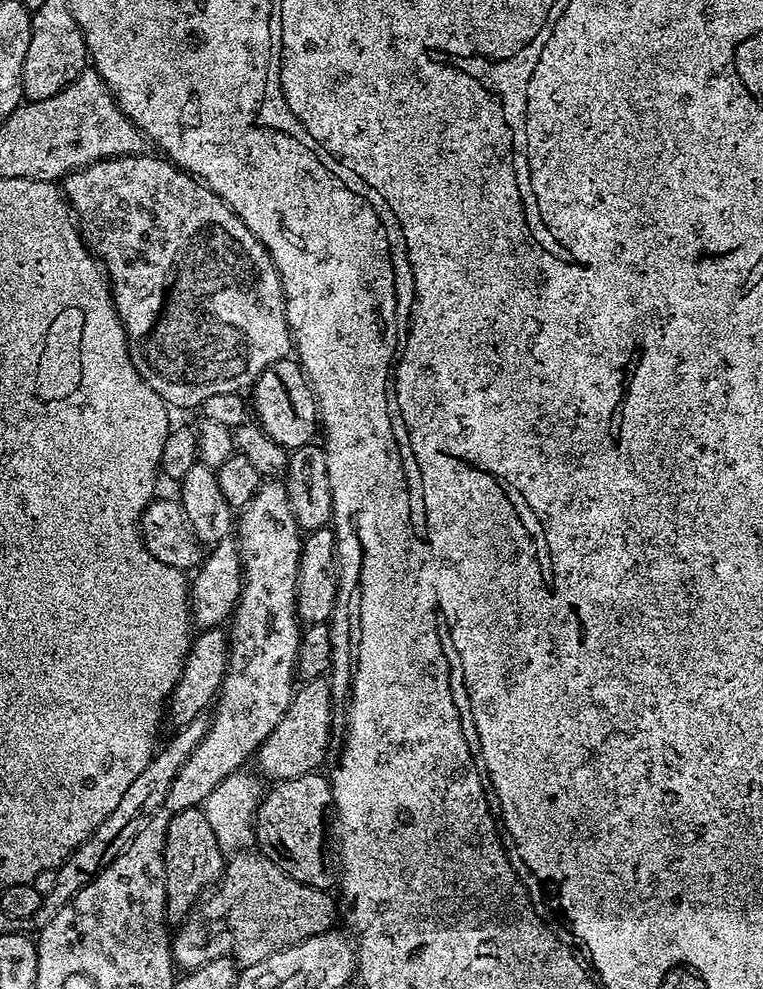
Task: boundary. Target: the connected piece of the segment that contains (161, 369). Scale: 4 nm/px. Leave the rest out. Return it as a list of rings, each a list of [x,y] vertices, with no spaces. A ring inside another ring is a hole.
[[[148,155],[115,156],[109,160],[88,164],[85,168],[77,168],[64,177],[62,191],[69,209],[74,213],[85,248],[99,260],[100,267],[106,273],[112,302],[116,306],[116,317],[124,327],[124,338],[128,342],[128,353],[134,370],[144,379],[146,386],[150,386],[150,390],[154,390],[164,399],[165,404],[173,409],[196,410],[202,402],[206,402],[206,398],[210,398],[210,394],[243,393],[245,389],[255,384],[262,370],[266,370],[274,362],[285,359],[293,351],[292,333],[288,331],[288,315],[284,313],[284,291],[280,286],[280,275],[268,252],[258,242],[258,238],[254,238],[254,234],[246,230],[242,218],[238,218],[238,214],[230,210],[227,202],[218,198],[218,194],[214,194],[214,190],[207,188],[199,178],[177,168],[167,158]]]

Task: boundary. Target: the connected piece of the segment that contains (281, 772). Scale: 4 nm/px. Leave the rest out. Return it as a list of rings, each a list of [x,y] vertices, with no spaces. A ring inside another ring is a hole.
[[[327,679],[305,680],[295,689],[290,706],[278,726],[261,742],[254,757],[254,764],[260,767],[261,777],[269,776],[269,781],[289,780],[315,773],[324,760],[324,751],[328,748],[328,727],[332,724],[332,696],[328,693]]]

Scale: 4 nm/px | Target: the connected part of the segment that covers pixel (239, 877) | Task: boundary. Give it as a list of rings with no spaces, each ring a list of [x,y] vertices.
[[[240,850],[236,856],[227,861],[224,871],[215,885],[214,890],[209,891],[193,907],[190,915],[179,925],[180,928],[171,937],[172,959],[175,967],[180,970],[191,970],[202,967],[206,962],[216,960],[219,956],[231,957],[237,965],[247,966],[254,962],[262,962],[270,958],[278,950],[286,950],[290,946],[300,944],[306,938],[310,938],[319,932],[327,932],[333,927],[332,919],[338,916],[338,908],[327,895],[327,891],[311,888],[302,882],[294,882],[274,862],[270,862],[265,856],[253,854],[251,851]]]

